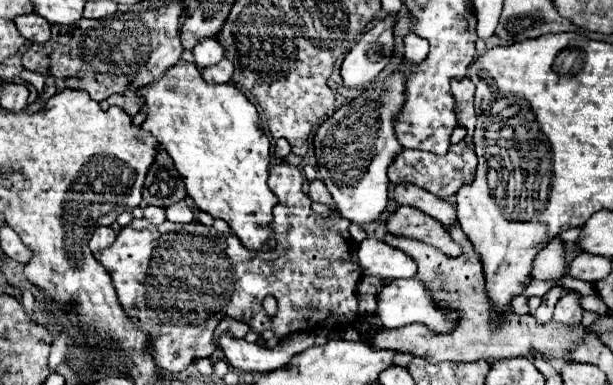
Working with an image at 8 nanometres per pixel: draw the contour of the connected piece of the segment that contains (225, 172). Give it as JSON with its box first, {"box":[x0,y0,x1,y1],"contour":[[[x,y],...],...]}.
{"box":[138,60,278,250],"contour":[[[180,60],[158,82],[140,88],[138,94],[146,100],[142,106],[142,112],[146,114],[142,130],[150,132],[158,144],[164,146],[186,186],[186,194],[194,200],[198,210],[224,220],[248,250],[274,250],[276,238],[270,224],[272,208],[278,204],[278,198],[268,188],[270,142],[260,128],[254,104],[242,94],[242,90],[234,84],[208,84],[202,80],[202,74],[194,64]]]}

